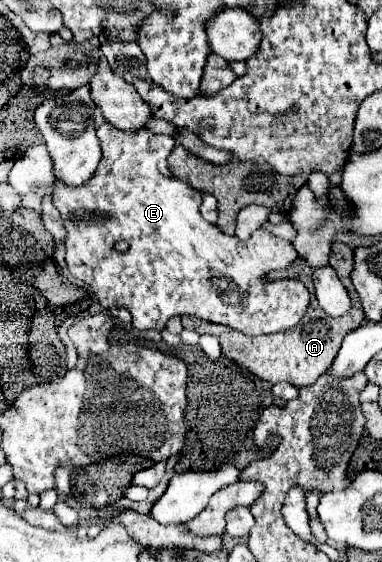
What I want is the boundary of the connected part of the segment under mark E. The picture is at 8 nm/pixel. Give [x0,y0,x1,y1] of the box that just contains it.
[52,122,310,336]

